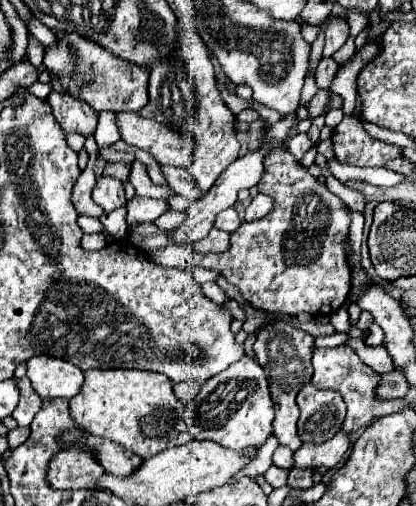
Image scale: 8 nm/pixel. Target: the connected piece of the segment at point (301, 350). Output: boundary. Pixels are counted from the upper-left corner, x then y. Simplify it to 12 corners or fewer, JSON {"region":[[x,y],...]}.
{"region":[[282,321],[254,343],[276,409],[274,435],[292,451],[298,391],[312,381],[314,339]]}

